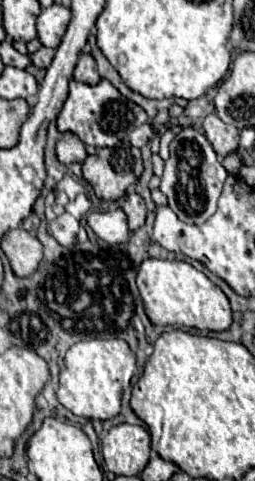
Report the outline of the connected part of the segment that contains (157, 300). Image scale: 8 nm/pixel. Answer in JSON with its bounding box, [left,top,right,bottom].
[138,258,232,332]

